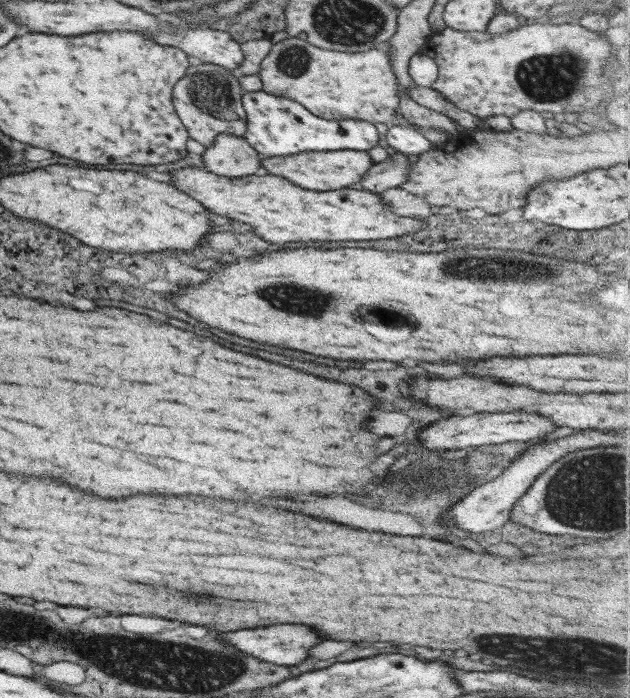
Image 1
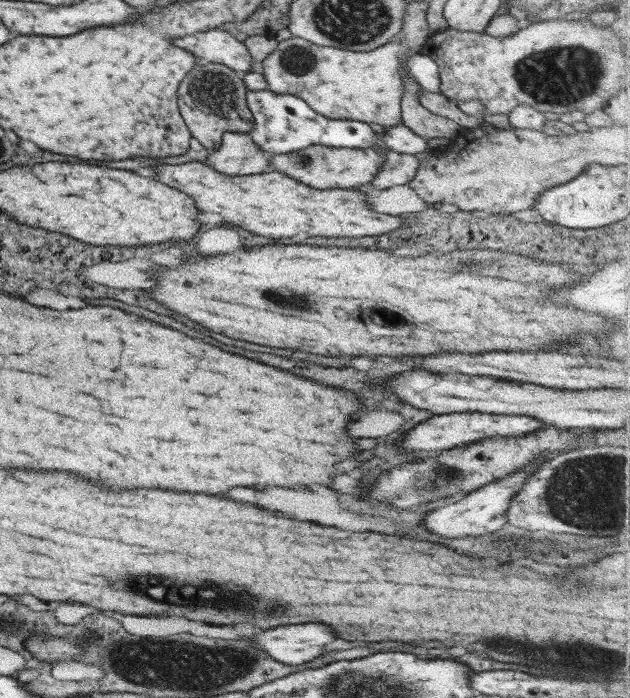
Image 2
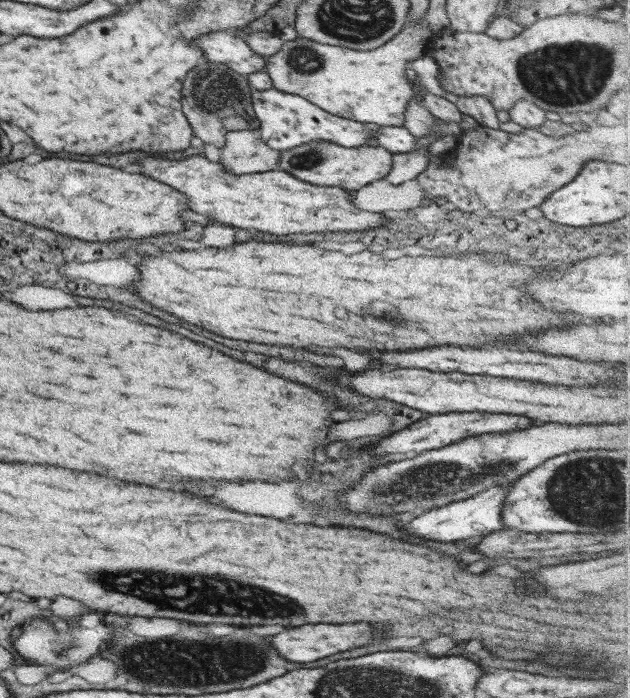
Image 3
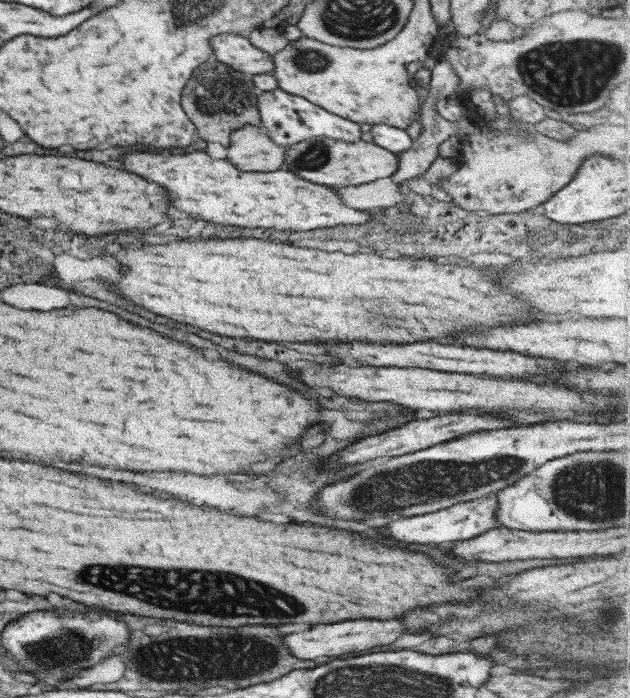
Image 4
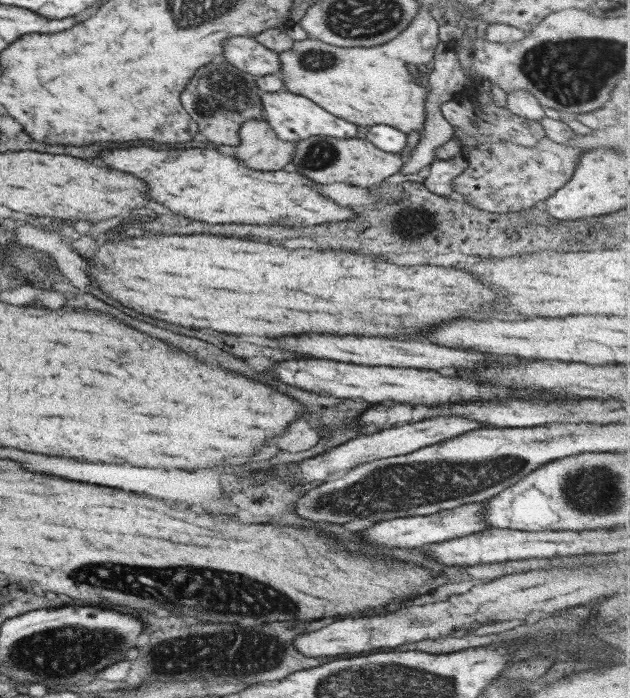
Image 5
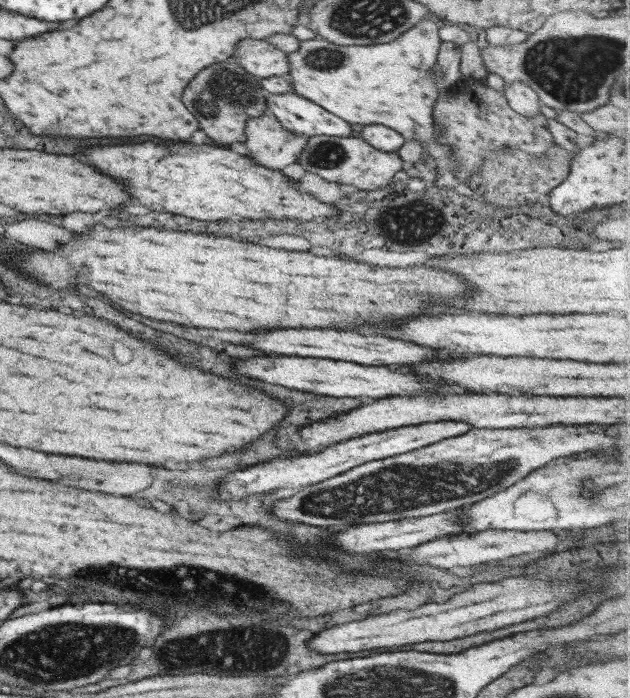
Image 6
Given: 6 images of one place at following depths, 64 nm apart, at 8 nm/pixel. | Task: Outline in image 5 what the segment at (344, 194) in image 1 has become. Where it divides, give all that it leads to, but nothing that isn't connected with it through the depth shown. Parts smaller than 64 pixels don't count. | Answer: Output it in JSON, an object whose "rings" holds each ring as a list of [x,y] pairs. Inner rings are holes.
{"rings":[[[148,146],[128,148],[128,150],[104,150],[100,152],[100,160],[106,162],[106,166],[132,174],[148,184],[148,196],[154,202],[164,204],[172,213],[186,216],[208,224],[244,224],[265,226],[274,224],[288,224],[288,226],[300,226],[308,228],[324,223],[353,219],[354,211],[324,197],[322,189],[306,176],[298,172],[286,172],[284,169],[277,171],[254,170],[248,168],[234,155],[226,155],[218,150],[210,150],[200,147],[182,150],[154,150]]]}

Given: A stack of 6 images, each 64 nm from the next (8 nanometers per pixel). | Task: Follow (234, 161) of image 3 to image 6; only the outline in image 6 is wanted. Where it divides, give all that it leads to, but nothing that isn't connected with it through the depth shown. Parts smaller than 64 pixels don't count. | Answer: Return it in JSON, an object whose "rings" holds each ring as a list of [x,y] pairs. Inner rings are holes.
{"rings":[[[272,113],[247,120],[244,144],[255,163],[281,171],[294,164],[307,147],[309,136],[297,135],[286,130]]]}

